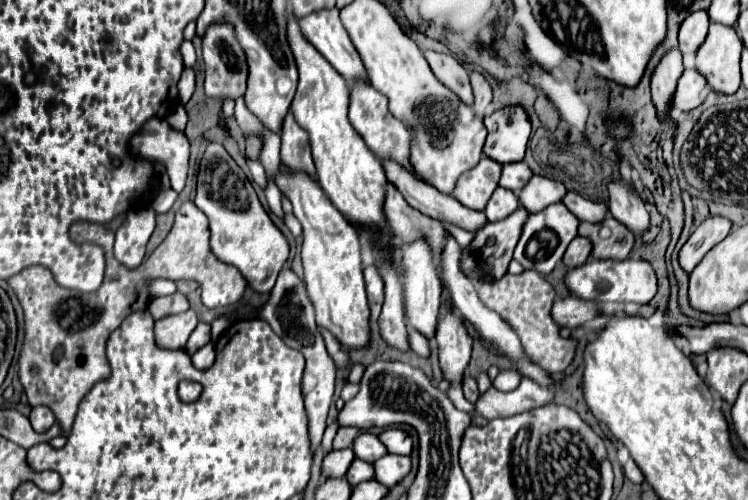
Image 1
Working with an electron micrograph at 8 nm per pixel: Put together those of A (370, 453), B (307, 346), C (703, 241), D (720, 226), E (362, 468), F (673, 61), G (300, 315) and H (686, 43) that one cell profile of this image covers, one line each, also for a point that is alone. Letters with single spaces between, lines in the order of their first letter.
A
B G
C D
E
F
H

